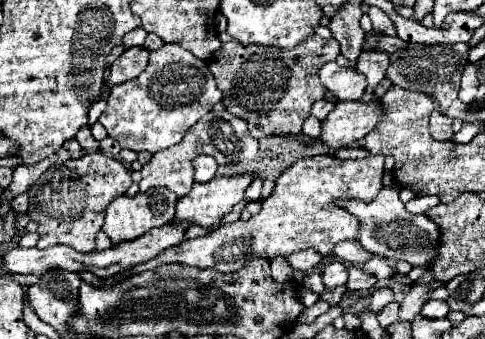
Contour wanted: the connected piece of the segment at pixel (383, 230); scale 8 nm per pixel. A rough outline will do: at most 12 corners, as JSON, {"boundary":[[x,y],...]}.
{"boundary":[[399,189],[373,203],[341,201],[357,219],[357,241],[387,261],[429,267],[441,229],[411,215]]}

